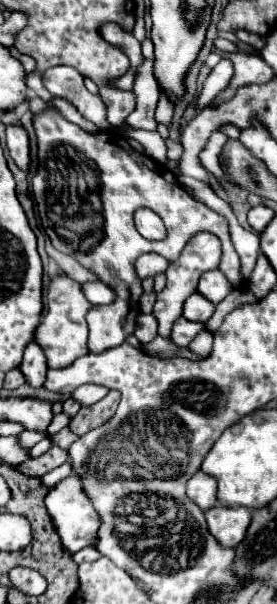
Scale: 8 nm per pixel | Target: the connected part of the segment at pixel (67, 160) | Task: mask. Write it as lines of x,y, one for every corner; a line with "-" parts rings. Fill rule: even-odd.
53,108
43,114
35,114
33,122
39,144
39,170
33,178
33,196
41,226
59,252
71,252
83,268
91,270
115,292
115,300
111,304
93,306
87,312
91,354
115,348
135,332
139,298
143,294
141,278
135,272
135,260
143,252
158,251
169,262
174,262
195,232
209,230
217,234
223,244
219,270
235,288
241,284
239,258
231,244
225,218
207,206
193,202
193,198
189,198
185,188
177,182
177,176
165,164
133,150
119,132
89,134
77,124
67,122
-
143,206
161,214
167,228
167,236
163,240
145,240
137,232
133,214

